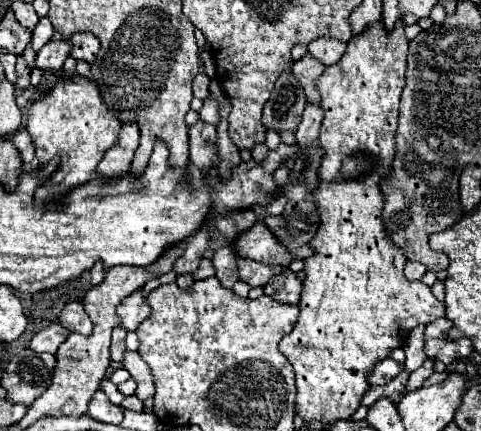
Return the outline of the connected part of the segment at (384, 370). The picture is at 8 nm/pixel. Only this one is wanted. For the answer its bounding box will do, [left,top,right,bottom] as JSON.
[369,358,403,384]

